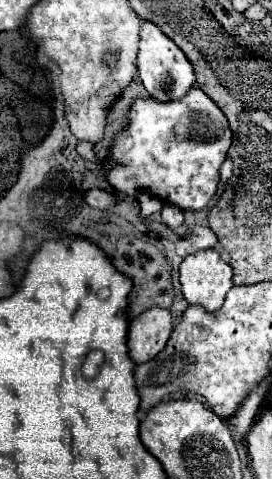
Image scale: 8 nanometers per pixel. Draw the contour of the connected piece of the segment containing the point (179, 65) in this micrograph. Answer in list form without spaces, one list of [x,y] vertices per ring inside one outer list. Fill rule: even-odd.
[[[143,22],[141,24],[141,44],[139,44],[139,54],[137,54],[137,68],[139,68],[139,78],[145,86],[145,90],[151,94],[151,98],[159,102],[173,102],[179,100],[191,90],[195,82],[195,72],[187,56],[175,46],[173,40],[169,40],[155,24]]]

